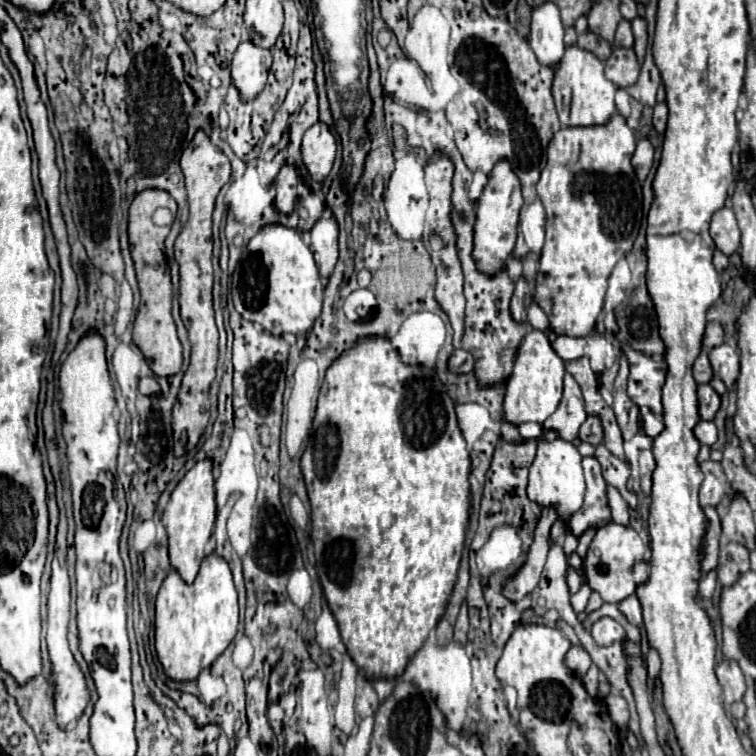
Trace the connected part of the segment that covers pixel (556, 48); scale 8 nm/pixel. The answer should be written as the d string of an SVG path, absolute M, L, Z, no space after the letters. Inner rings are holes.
M542 4L532 12L532 28L528 36L528 44L536 54L536 60L542 66L558 68L558 60L562 60L564 46L564 26L560 20L560 12L554 4Z

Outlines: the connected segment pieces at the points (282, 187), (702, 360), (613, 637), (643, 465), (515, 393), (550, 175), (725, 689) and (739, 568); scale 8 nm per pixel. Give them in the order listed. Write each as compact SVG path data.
M284 166L276 176L276 200L274 206L280 214L290 214L296 204L296 186L298 180L296 170L292 166Z
M704 348L694 362L694 380L698 384L708 384L712 380L712 376L714 376L714 372L712 372L712 366L708 362L708 350Z
M600 618L592 626L592 638L600 646L608 646L612 642L622 642L626 638L626 632L624 632L624 628L616 620L612 620L612 618Z
M642 450L638 462L640 462L640 484L642 484L642 492L644 494L650 494L650 488L652 488L652 472L656 468L656 462L652 458L652 452L650 450Z
M530 330L518 348L512 374L506 382L504 396L504 420L518 426L524 422L542 424L556 408L562 398L562 378L564 378L564 360L552 350L550 340L544 332Z
M614 114L610 118L608 124L604 126L588 126L588 128L562 128L560 132L554 134L554 138L550 140L550 146L548 146L548 164L546 168L542 170L542 176L540 176L540 182L536 184L536 190L538 190L538 198L540 202L544 204L544 210L546 210L546 244L542 248L542 254L540 254L540 268L538 268L538 276L536 276L536 292L534 292L534 302L548 314L548 320L550 320L550 330L554 334L566 334L566 336L574 336L574 338L586 338L588 334L594 332L594 326L596 326L596 320L598 320L598 314L602 312L602 304L604 304L604 294L606 294L606 288L608 288L608 276L612 272L612 268L616 266L616 262L620 258L624 258L630 250L632 250L632 244L638 236L638 230L640 230L640 224L642 224L642 188L640 188L640 182L634 174L634 168L630 164L630 158L636 150L636 138L634 138L634 130L628 128L626 120L620 116L620 114Z
M724 660L716 666L716 676L720 680L722 686L722 696L724 696L724 704L730 706L732 702L742 700L746 684L744 684L744 674L740 670L740 666L734 660Z
M726 538L720 540L720 562L718 562L718 582L728 588L742 576L742 572L750 570L748 550L742 544L730 542Z

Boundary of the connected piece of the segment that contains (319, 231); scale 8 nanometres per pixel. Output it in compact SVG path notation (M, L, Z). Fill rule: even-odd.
M322 218L310 230L314 260L318 264L320 276L328 278L338 262L338 224L334 218Z

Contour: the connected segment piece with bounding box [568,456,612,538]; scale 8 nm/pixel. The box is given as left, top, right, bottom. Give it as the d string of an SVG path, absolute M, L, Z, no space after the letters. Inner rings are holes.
M586 456L582 460L584 478L586 478L586 496L582 508L570 518L570 532L578 538L588 528L600 528L612 522L608 496L606 496L606 482L602 478L602 468L596 458Z

